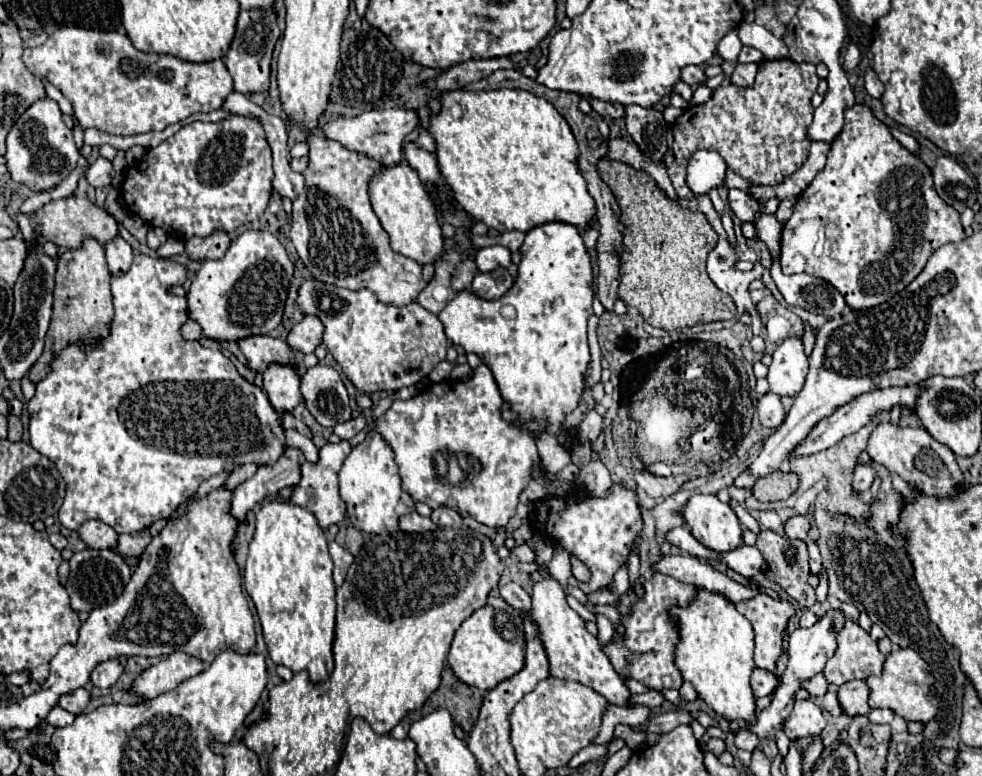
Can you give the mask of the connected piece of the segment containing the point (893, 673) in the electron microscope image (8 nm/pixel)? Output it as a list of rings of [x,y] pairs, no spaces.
[[[894,649],[886,661],[880,675],[870,675],[866,679],[870,687],[870,707],[888,707],[906,721],[926,723],[934,719],[938,711],[938,693],[934,687],[934,677],[928,663],[914,649]]]

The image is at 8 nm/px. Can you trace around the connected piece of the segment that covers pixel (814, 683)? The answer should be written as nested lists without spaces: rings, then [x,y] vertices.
[[[816,675],[814,679],[804,683],[804,689],[808,689],[810,697],[824,697],[826,695],[826,687],[828,687],[828,681],[822,675]]]

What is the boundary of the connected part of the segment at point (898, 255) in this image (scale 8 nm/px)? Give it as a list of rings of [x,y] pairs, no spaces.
[[[852,107],[846,111],[842,133],[832,141],[826,167],[800,193],[794,215],[782,229],[782,273],[822,277],[842,293],[852,309],[860,311],[894,297],[920,275],[936,249],[964,237],[960,213],[938,197],[926,163],[904,149],[868,107]]]

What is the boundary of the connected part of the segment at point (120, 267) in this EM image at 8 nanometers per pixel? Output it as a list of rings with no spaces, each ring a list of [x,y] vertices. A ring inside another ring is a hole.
[[[116,235],[112,241],[104,245],[104,249],[106,249],[106,259],[108,259],[108,267],[112,275],[122,275],[130,269],[134,255],[132,255],[130,243],[124,237]]]

